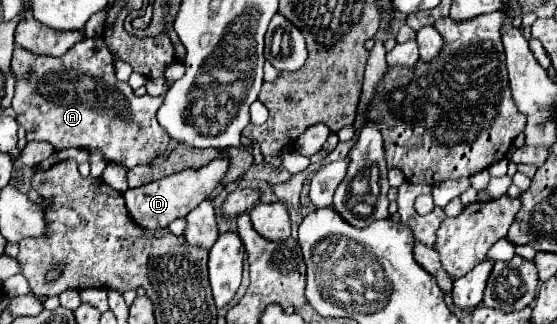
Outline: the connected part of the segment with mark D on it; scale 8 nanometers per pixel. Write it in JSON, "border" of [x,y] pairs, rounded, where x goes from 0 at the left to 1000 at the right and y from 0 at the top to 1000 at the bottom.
{"border":[[[395,485],[395,491],[384,491],[377,509],[370,509],[363,522],[352,522],[352,528],[334,528],[330,522],[330,528],[302,540],[302,546],[280,559],[280,565],[266,565],[262,577],[230,583],[223,596],[230,664],[255,707],[266,707],[266,713],[291,707],[291,701],[305,694],[312,676],[334,670],[338,651],[355,639],[384,590],[384,577],[395,571],[395,552],[406,540],[406,528],[409,528],[409,491]]]}

